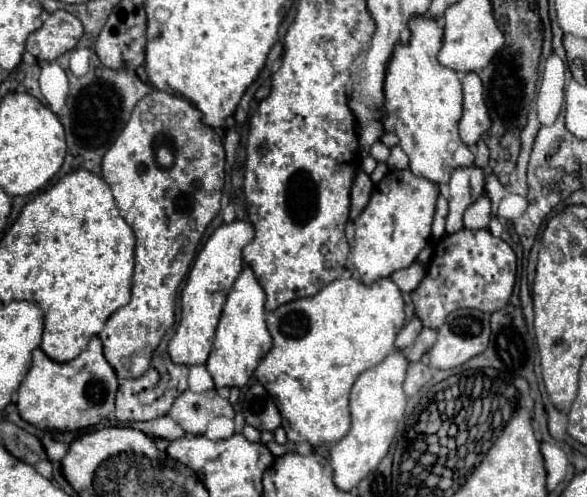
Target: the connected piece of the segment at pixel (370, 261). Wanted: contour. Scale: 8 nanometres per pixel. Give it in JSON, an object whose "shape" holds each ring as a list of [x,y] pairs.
{"shape":[[[409,169],[389,171],[377,183],[369,205],[355,219],[355,245],[349,255],[349,263],[357,269],[365,285],[389,277],[393,271],[409,267],[415,261],[419,251],[429,243],[437,195],[439,187],[433,181],[415,177]]]}

